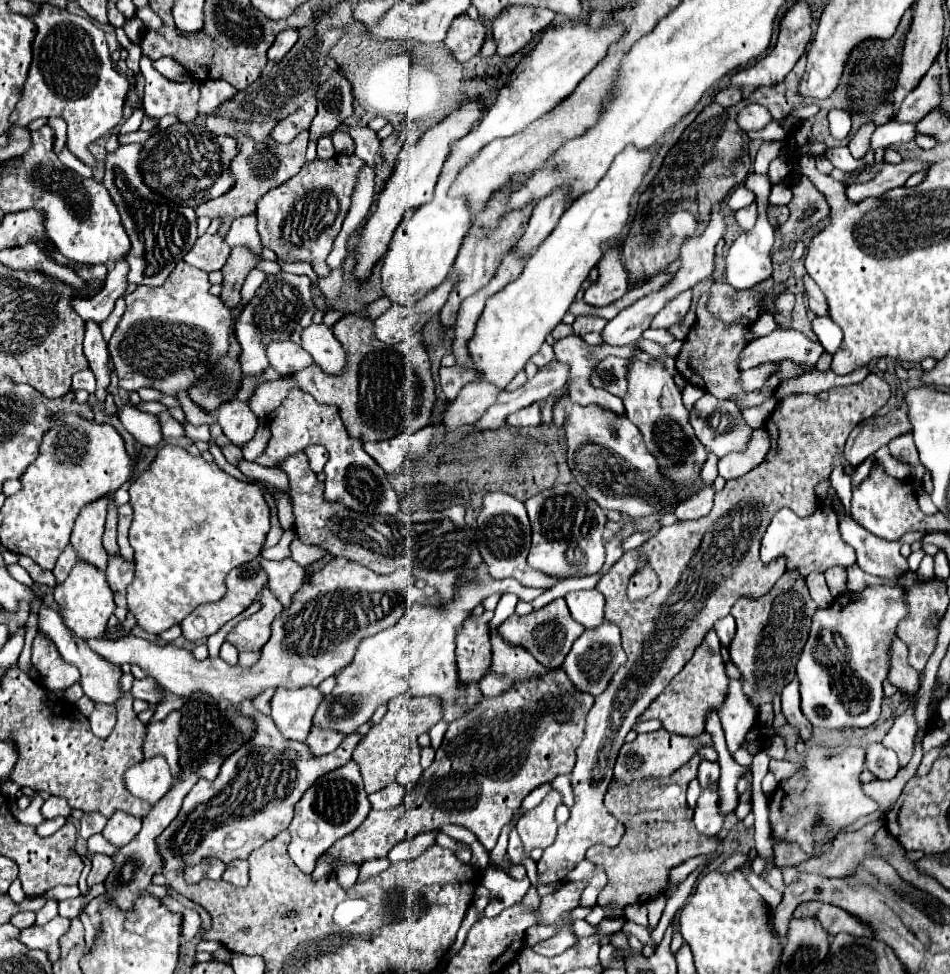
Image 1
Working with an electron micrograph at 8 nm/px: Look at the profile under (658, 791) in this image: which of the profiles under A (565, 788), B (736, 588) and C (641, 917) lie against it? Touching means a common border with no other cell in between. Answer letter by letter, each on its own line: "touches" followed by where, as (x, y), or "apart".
A: apart
B: touches (606, 844)
C: touches (634, 903)

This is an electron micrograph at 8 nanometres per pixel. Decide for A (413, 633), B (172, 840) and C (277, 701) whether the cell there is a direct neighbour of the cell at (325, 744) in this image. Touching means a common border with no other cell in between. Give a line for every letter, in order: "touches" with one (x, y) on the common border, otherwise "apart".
A: touches (328, 729)
B: touches (323, 754)
C: touches (308, 734)

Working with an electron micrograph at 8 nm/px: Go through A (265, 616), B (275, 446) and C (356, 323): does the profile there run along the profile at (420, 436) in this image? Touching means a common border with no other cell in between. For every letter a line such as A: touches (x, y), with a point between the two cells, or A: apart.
A: apart
B: touches (373, 458)
C: touches (395, 435)

